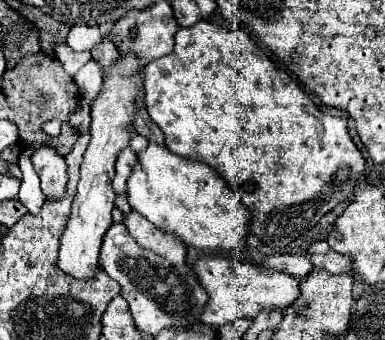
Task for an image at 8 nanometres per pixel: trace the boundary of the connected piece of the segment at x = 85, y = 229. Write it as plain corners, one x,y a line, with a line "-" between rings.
130,53
120,57
114,67
104,69
104,89
92,103
92,123
90,123
90,145
82,159
82,173
78,181
76,201
72,203
66,229
60,237
58,251
58,267
62,273
76,279
92,279
98,269
98,253
102,235
112,225
112,209
114,209
114,163
120,149
128,147
132,117
136,113
136,97
142,95
140,89
140,71
138,59

